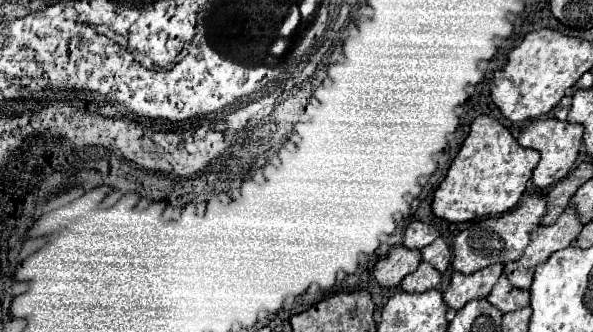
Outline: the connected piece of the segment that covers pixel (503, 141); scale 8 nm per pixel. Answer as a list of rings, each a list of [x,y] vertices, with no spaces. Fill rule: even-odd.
[[[478,116],[460,152],[448,168],[446,178],[434,192],[432,212],[446,222],[472,222],[490,214],[504,214],[512,210],[526,190],[532,168],[538,164],[540,154],[532,148],[522,148],[496,118]]]

